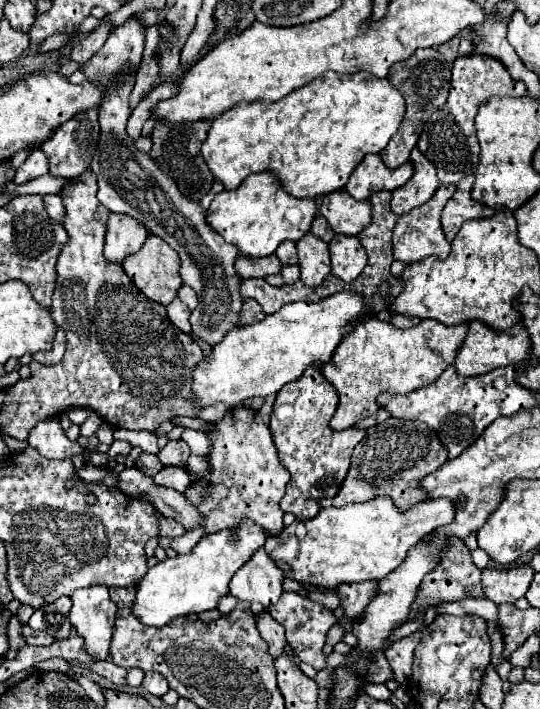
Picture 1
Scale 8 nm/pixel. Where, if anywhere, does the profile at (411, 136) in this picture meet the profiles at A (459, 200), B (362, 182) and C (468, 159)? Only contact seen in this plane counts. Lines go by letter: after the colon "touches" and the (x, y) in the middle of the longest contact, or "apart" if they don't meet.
A: apart
B: touches (388, 166)
C: touches (438, 108)

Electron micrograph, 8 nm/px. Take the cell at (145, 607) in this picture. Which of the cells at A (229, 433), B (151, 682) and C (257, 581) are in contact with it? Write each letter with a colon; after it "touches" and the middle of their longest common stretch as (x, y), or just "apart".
A: touches (226, 528)
B: apart
C: touches (241, 567)

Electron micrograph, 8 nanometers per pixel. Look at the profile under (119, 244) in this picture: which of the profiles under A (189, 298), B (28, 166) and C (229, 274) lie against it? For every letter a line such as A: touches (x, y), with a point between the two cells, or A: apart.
A: apart
B: apart
C: touches (133, 218)

